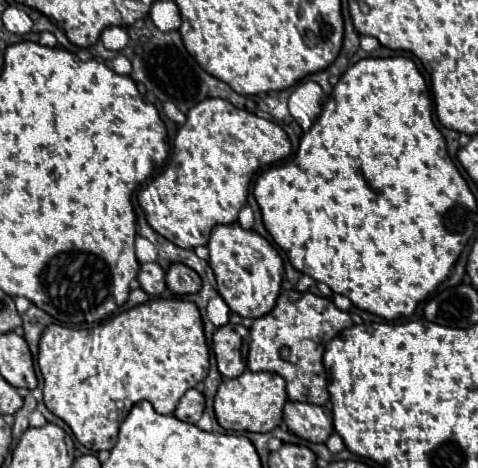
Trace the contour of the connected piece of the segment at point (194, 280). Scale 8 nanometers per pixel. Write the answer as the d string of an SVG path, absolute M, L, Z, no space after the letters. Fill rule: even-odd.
M174 263L166 271L166 287L174 295L180 295L180 297L190 295L190 293L196 293L200 289L200 277L194 269L190 269L182 263Z

